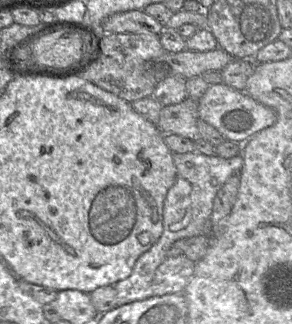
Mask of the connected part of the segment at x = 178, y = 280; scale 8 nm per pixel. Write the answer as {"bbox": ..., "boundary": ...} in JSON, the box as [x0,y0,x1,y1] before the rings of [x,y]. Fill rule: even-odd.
{"bbox":[153,255,195,296],"boundary":[[[185,255],[166,258],[156,269],[153,296],[183,293],[195,270],[195,262]]]}

